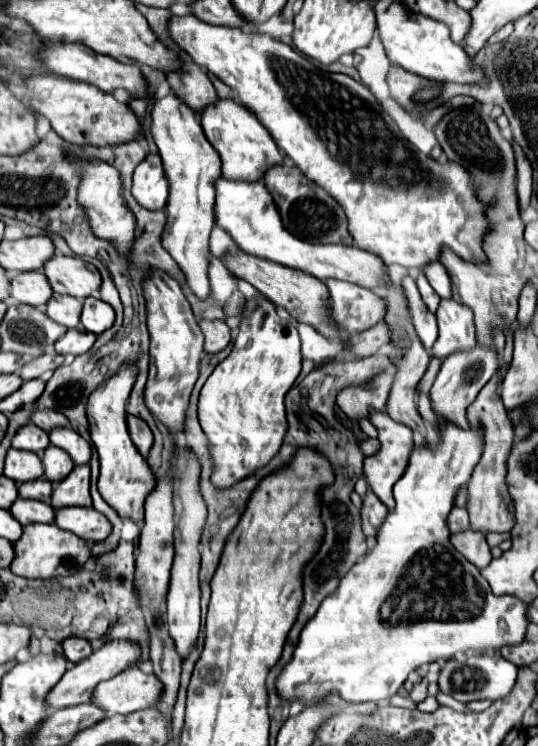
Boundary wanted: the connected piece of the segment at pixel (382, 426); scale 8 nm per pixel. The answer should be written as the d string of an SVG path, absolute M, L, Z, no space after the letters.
M370 409L370 415L368 415L370 423L378 429L378 441L380 441L380 449L378 453L374 453L372 457L366 457L364 459L364 477L370 485L370 489L378 495L378 499L388 507L388 509L394 509L394 497L392 497L392 485L402 477L406 465L408 465L408 457L410 457L410 451L414 447L412 443L412 429L404 423L398 423L394 421L392 417L388 417L386 411L376 411L376 409Z

